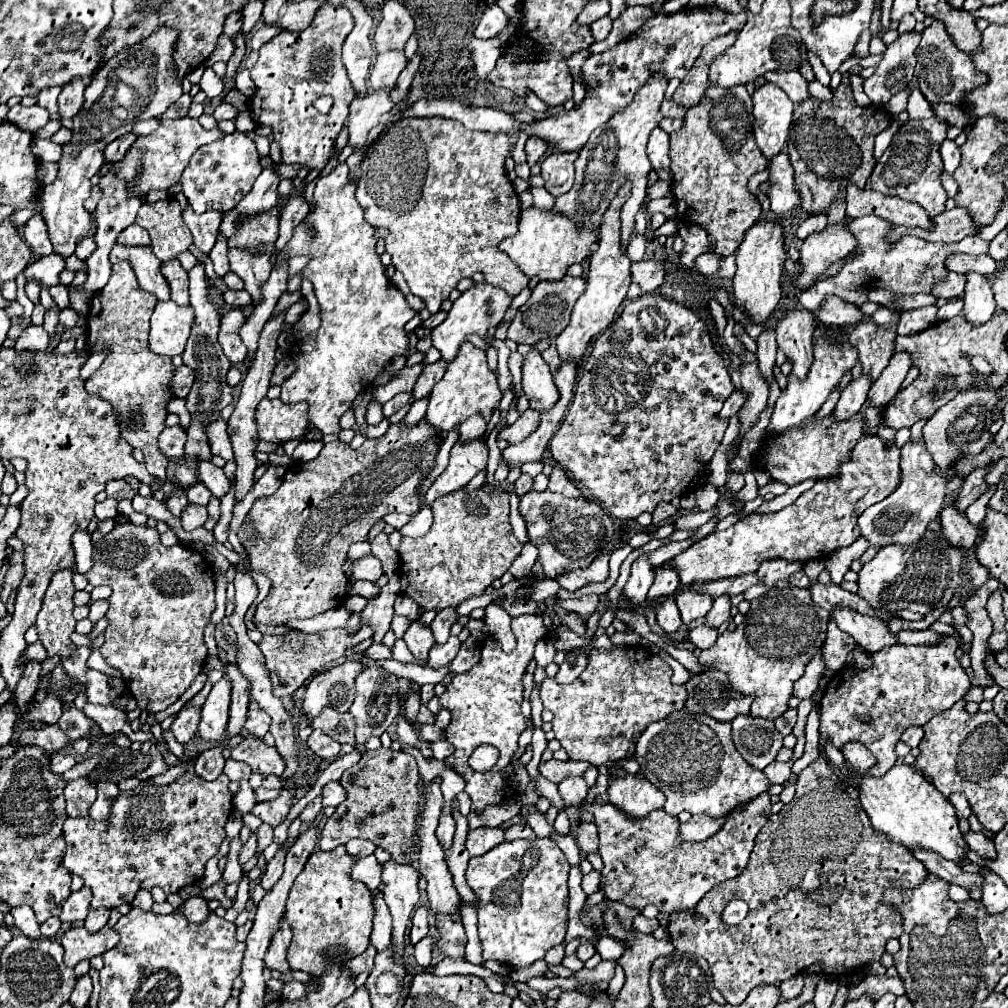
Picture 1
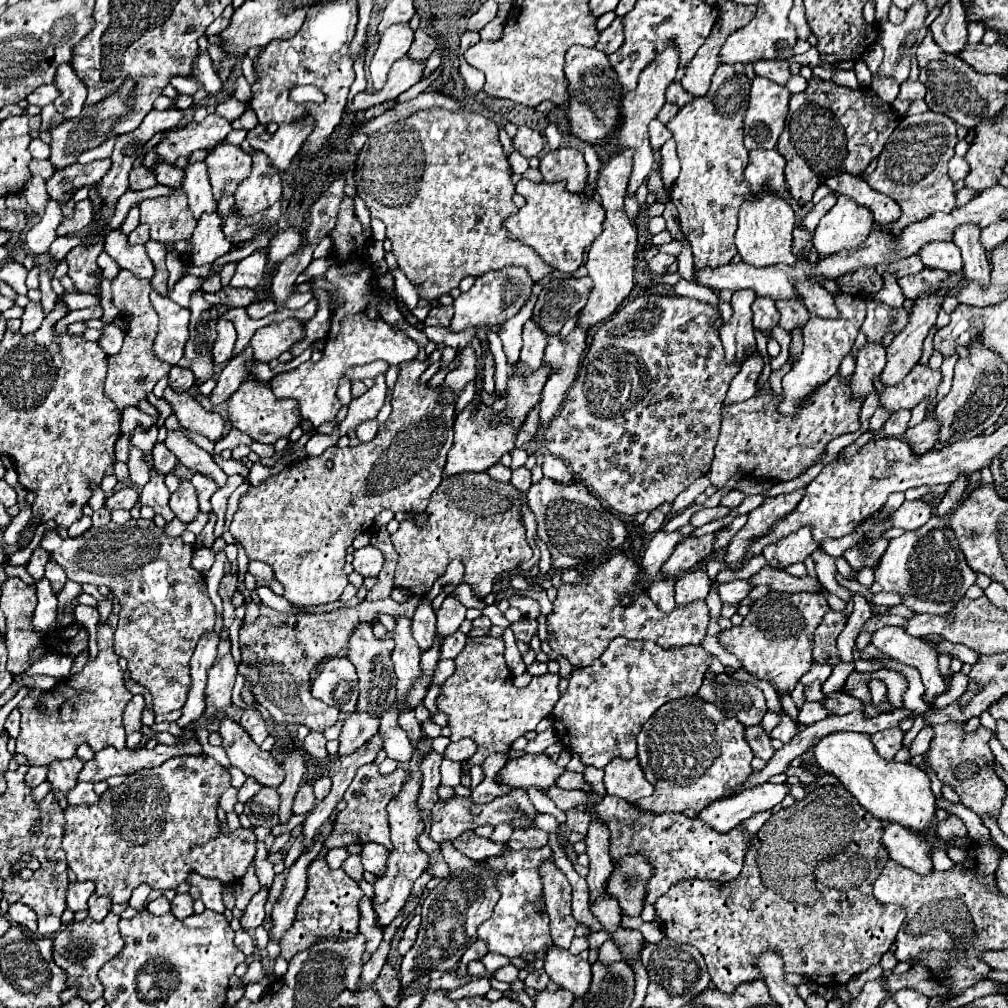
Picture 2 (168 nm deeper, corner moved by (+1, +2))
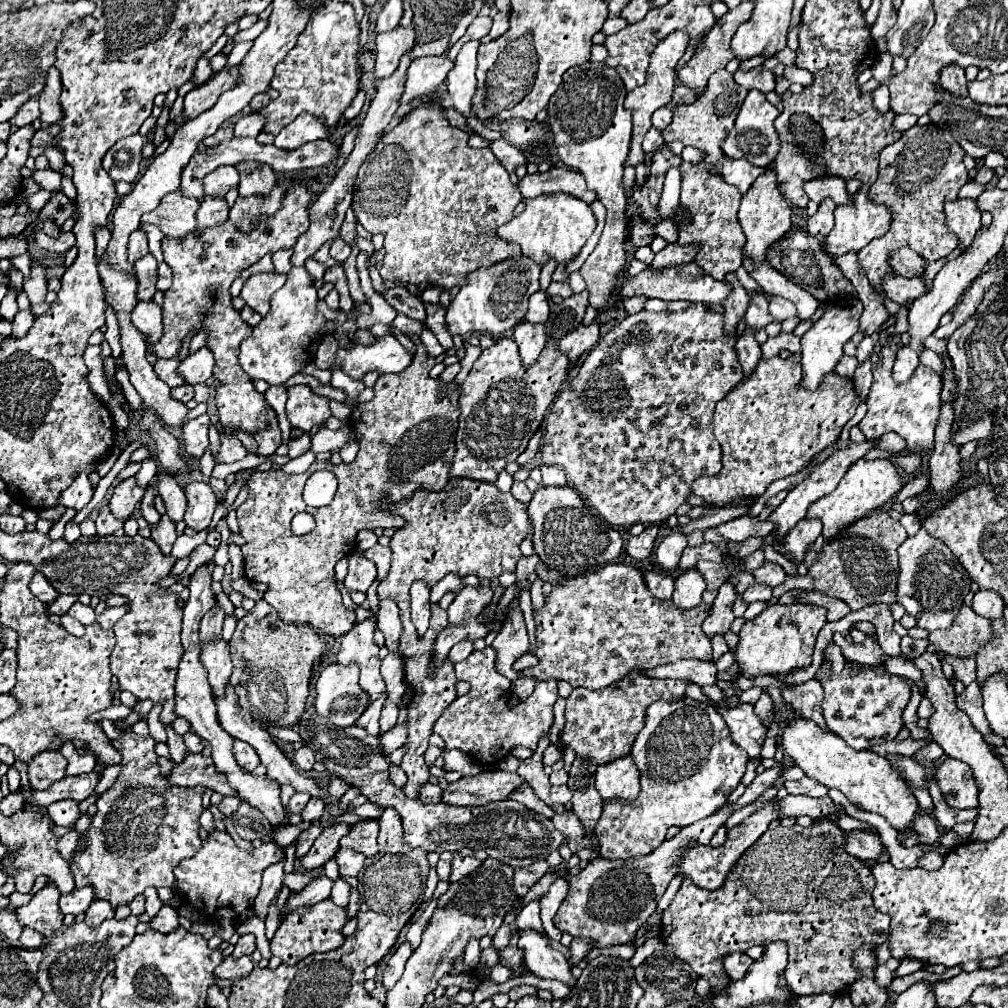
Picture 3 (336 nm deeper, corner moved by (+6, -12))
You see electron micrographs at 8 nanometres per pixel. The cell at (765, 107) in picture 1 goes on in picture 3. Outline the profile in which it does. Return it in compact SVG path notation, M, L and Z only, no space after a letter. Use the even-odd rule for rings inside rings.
M749 90L741 110L739 110L739 116L735 120L735 128L729 132L727 140L721 144L723 152L729 156L729 158L745 158L749 160L753 166L761 166L761 168L767 168L769 164L773 164L775 156L779 154L779 136L777 136L777 130L773 126L775 118L779 116L779 110L767 102L765 94L763 92L757 92L757 90Z

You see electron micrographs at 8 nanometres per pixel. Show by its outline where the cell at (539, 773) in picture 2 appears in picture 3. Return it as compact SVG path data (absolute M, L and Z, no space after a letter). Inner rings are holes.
M481 772L449 784L443 792L443 802L451 806L485 806L489 802L507 800L521 784L527 784L527 780L517 772Z

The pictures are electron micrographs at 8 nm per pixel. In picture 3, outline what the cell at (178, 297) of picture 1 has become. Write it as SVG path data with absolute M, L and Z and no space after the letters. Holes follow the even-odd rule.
M153 254L143 256L141 260L135 262L135 272L137 272L137 280L139 280L139 290L137 290L137 298L139 300L153 300L155 292L157 292L157 260Z

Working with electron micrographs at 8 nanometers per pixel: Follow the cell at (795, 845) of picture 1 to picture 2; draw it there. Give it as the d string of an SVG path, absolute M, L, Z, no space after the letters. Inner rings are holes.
M826 784L826 786L814 786L804 800L796 802L794 806L786 808L786 810L780 810L776 814L772 814L772 818L762 826L762 830L754 836L754 840L750 842L748 850L746 850L746 856L744 856L744 868L742 872L738 874L738 878L730 880L730 882L708 882L708 880L698 880L698 878L690 878L690 880L680 880L676 882L668 892L666 896L662 896L658 902L656 902L656 914L660 916L662 920L662 926L664 926L664 934L678 942L678 944L690 944L690 946L696 946L704 960L706 960L706 966L708 966L708 972L712 976L712 982L716 984L718 990L722 992L734 992L734 988L742 982L750 982L750 980L758 980L758 970L754 968L754 960L758 958L758 954L762 954L764 950L774 950L778 952L782 958L784 958L784 968L786 972L792 972L792 974L800 974L808 980L812 980L814 984L820 984L820 986L830 986L830 988L836 988L836 986L844 986L848 980L852 980L854 976L866 972L870 966L878 964L882 954L890 950L890 946L894 944L896 940L896 934L906 918L906 910L902 906L888 906L888 904L882 904L874 898L872 894L872 884L874 880L880 876L888 856L886 856L886 848L882 848L878 836L882 836L882 822L874 816L870 816L870 812L866 812L856 800L854 796L846 790L846 788L838 788L838 786L832 786L832 784Z

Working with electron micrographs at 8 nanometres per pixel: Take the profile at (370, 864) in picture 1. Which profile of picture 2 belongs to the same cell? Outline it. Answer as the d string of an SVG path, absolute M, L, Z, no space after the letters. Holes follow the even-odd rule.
M358 854L348 856L348 858L344 860L344 864L342 864L342 870L344 870L352 880L360 882L360 880L362 880L362 872L364 872L364 868L362 868L362 860L358 860Z

